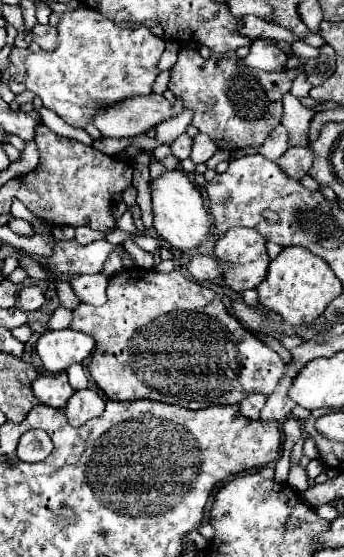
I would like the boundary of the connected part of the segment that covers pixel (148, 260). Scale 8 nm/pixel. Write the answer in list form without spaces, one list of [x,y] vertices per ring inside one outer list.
[[[126,240],[126,242],[124,242],[124,248],[126,248],[126,252],[134,258],[134,262],[136,262],[140,268],[152,268],[152,266],[154,266],[154,254],[152,254],[152,252],[146,252],[146,250],[138,248],[132,240]]]

